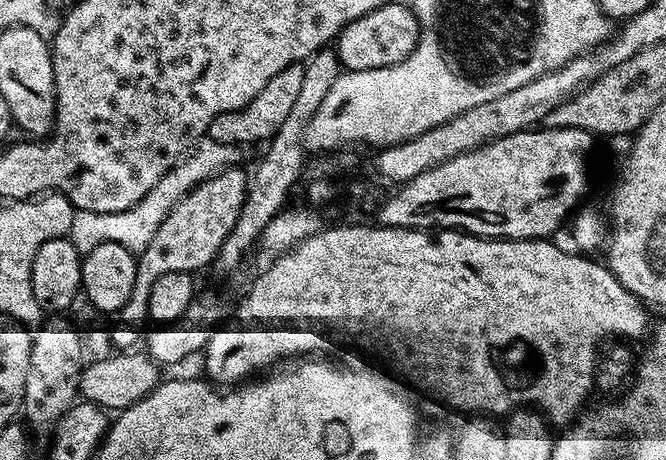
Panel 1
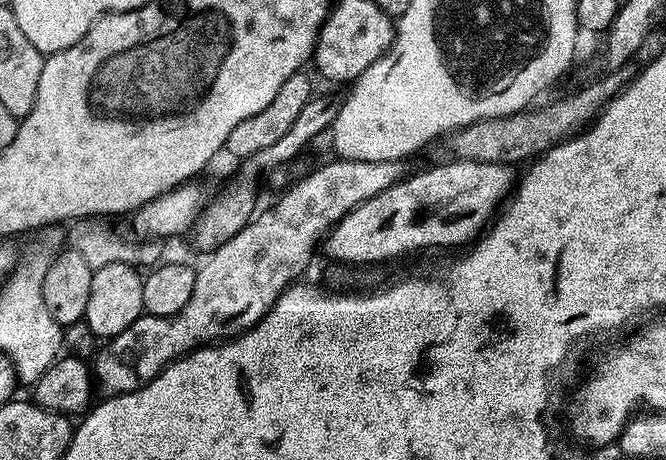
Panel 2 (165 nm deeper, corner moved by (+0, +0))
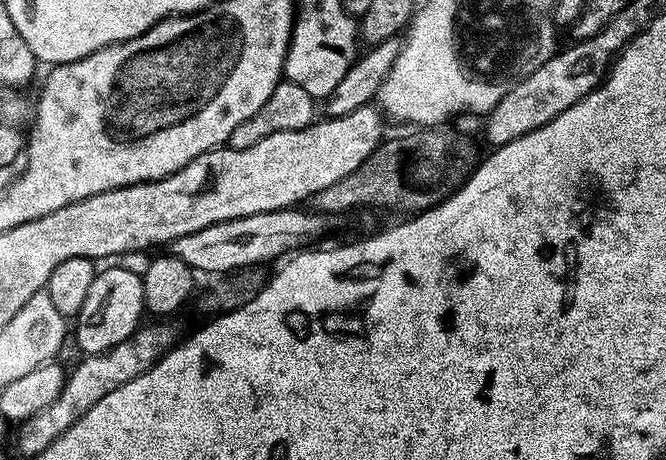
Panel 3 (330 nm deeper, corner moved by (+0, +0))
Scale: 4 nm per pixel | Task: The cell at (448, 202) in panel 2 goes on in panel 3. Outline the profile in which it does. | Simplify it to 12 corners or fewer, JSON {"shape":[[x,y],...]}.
{"shape":[[293,206],[182,234],[196,274],[252,270],[311,245],[329,217]]}

